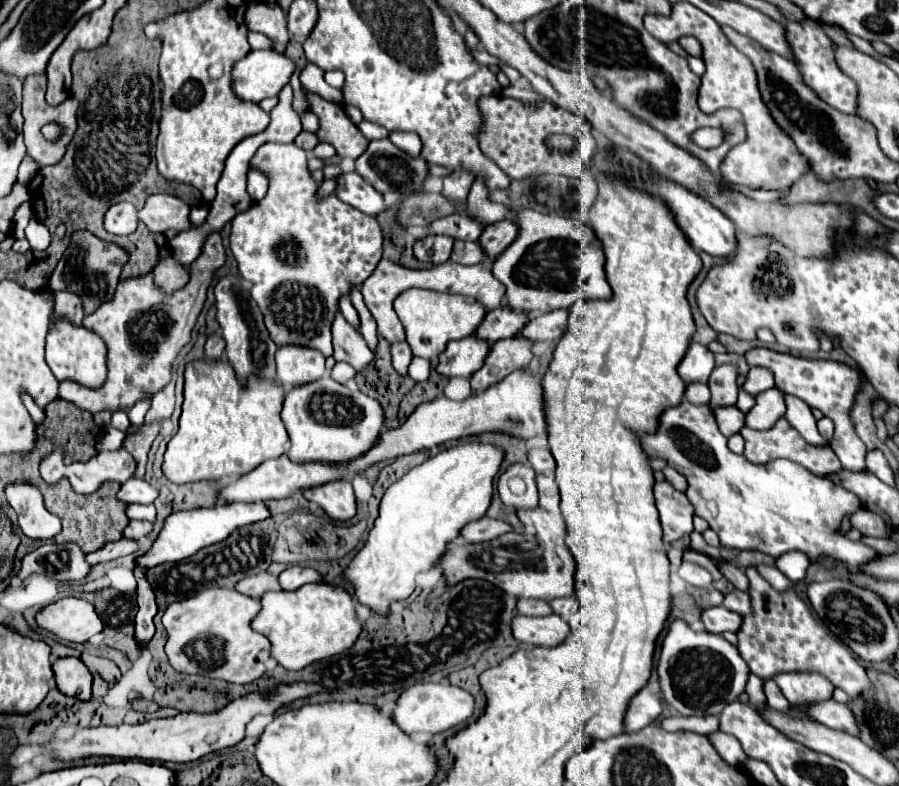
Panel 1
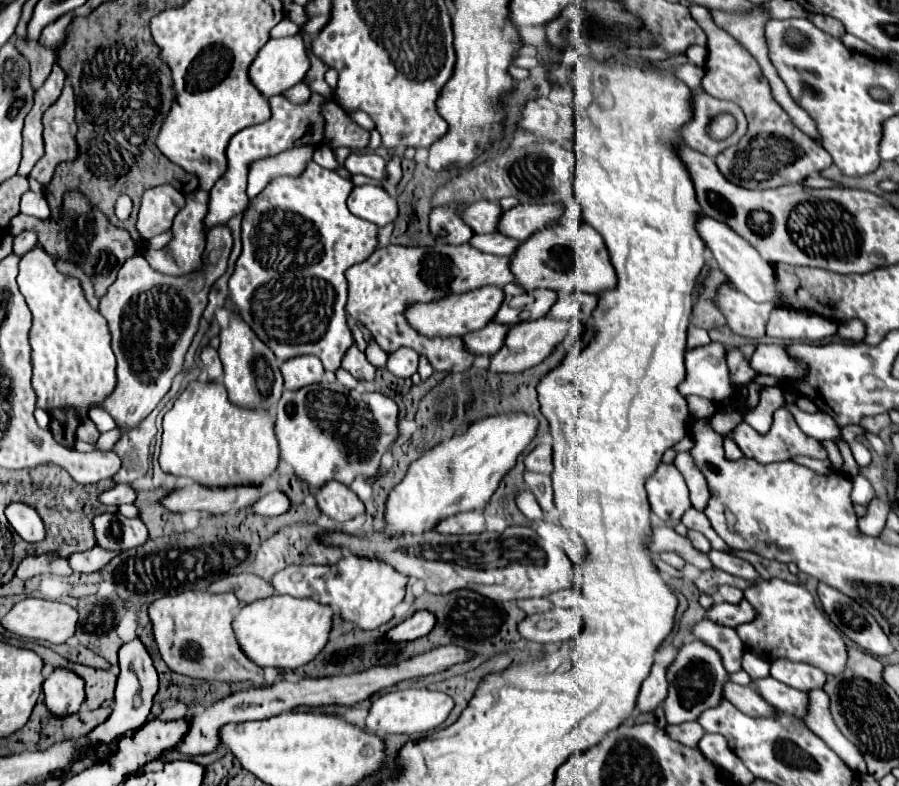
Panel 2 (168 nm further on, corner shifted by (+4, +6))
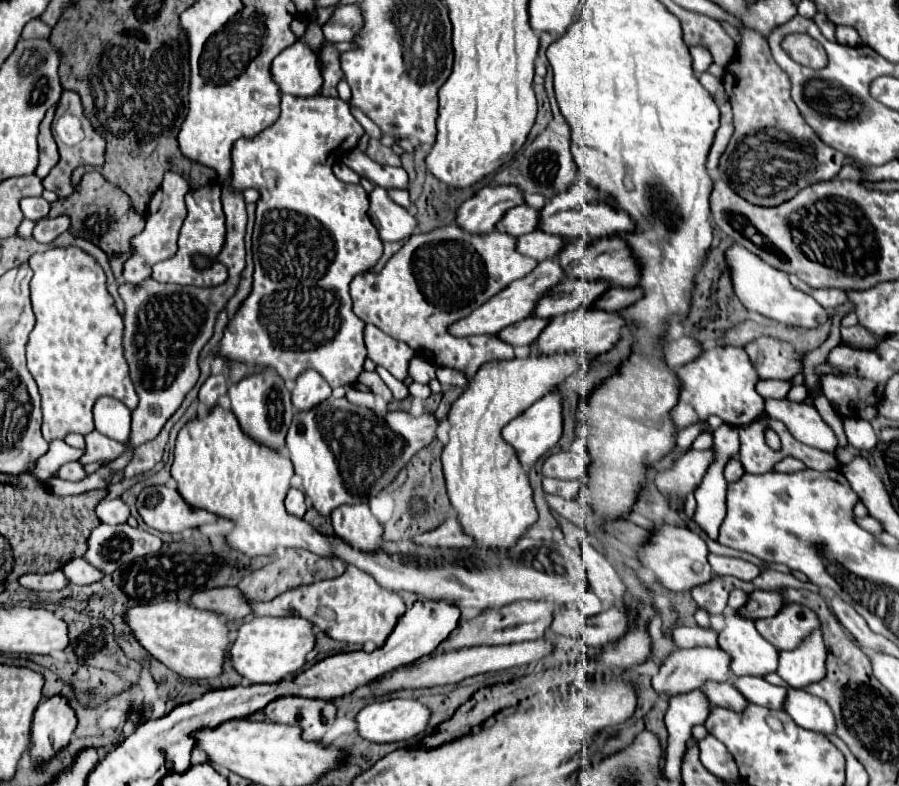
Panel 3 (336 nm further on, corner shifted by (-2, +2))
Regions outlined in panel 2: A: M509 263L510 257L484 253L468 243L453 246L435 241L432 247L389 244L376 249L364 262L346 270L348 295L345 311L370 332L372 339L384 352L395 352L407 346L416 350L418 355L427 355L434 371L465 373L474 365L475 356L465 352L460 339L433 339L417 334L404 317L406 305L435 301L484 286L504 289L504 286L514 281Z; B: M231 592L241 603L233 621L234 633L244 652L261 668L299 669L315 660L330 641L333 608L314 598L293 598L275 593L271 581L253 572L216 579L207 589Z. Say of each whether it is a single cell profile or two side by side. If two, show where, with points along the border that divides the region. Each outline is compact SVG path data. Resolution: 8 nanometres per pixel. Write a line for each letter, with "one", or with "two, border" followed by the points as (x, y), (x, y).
A: one
B: two, border (275, 593), (258, 598), (241, 605)

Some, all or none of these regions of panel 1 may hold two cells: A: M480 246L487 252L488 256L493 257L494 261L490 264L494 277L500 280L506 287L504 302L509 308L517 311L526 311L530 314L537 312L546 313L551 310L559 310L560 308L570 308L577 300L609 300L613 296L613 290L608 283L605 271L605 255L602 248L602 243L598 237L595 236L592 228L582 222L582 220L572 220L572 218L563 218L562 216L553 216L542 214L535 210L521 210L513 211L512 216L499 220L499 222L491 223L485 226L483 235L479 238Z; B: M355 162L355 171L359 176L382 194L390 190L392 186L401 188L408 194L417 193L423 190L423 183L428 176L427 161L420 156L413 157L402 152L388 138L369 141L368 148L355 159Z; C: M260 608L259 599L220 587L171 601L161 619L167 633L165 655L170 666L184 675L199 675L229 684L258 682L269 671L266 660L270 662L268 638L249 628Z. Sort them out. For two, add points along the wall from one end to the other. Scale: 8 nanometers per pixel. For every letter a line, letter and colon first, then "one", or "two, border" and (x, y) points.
A: two, border (512, 216), (518, 228), (517, 235), (506, 249), (494, 258)
B: one
C: one

